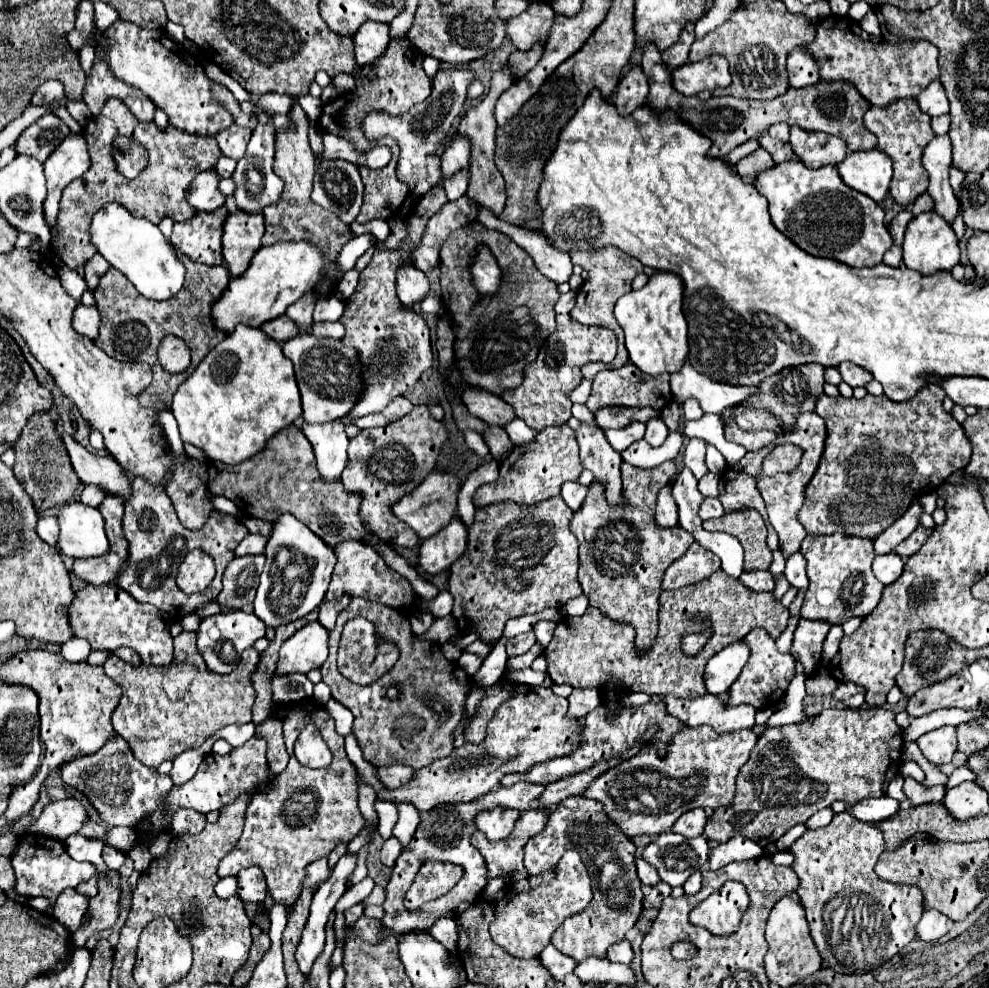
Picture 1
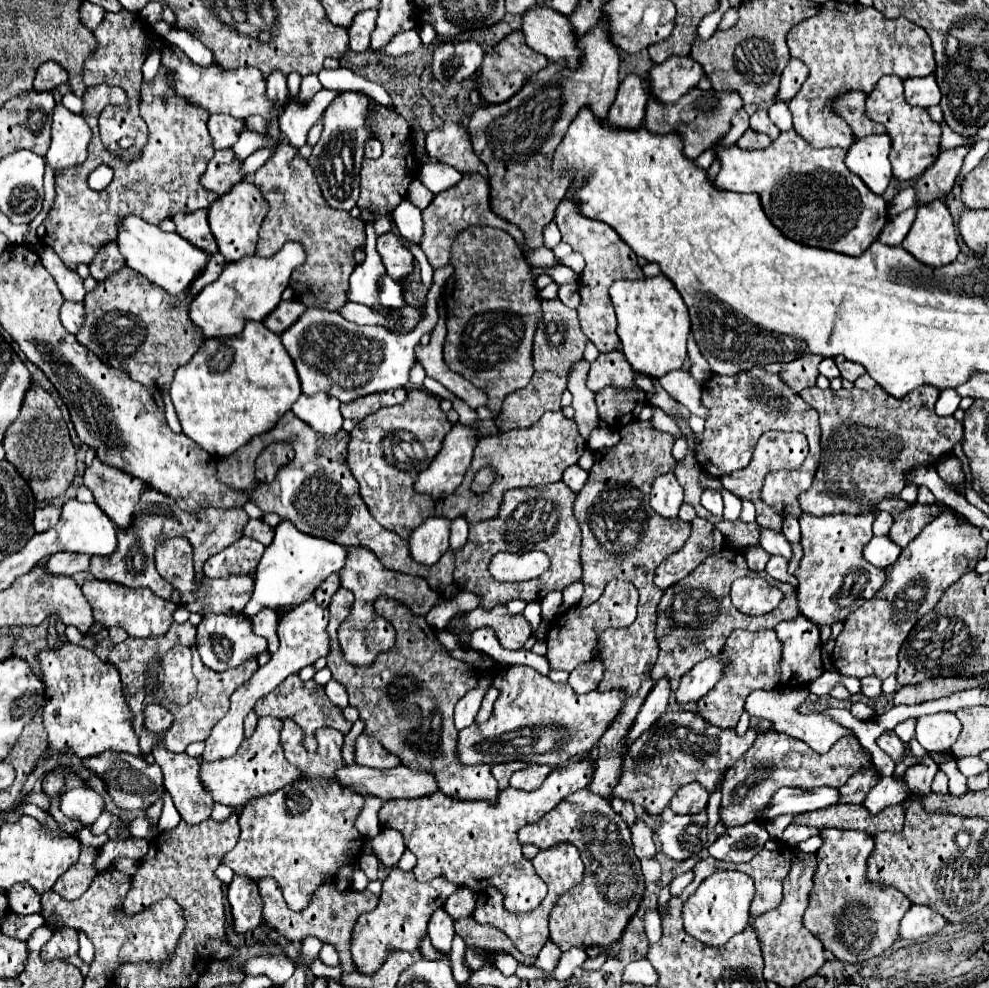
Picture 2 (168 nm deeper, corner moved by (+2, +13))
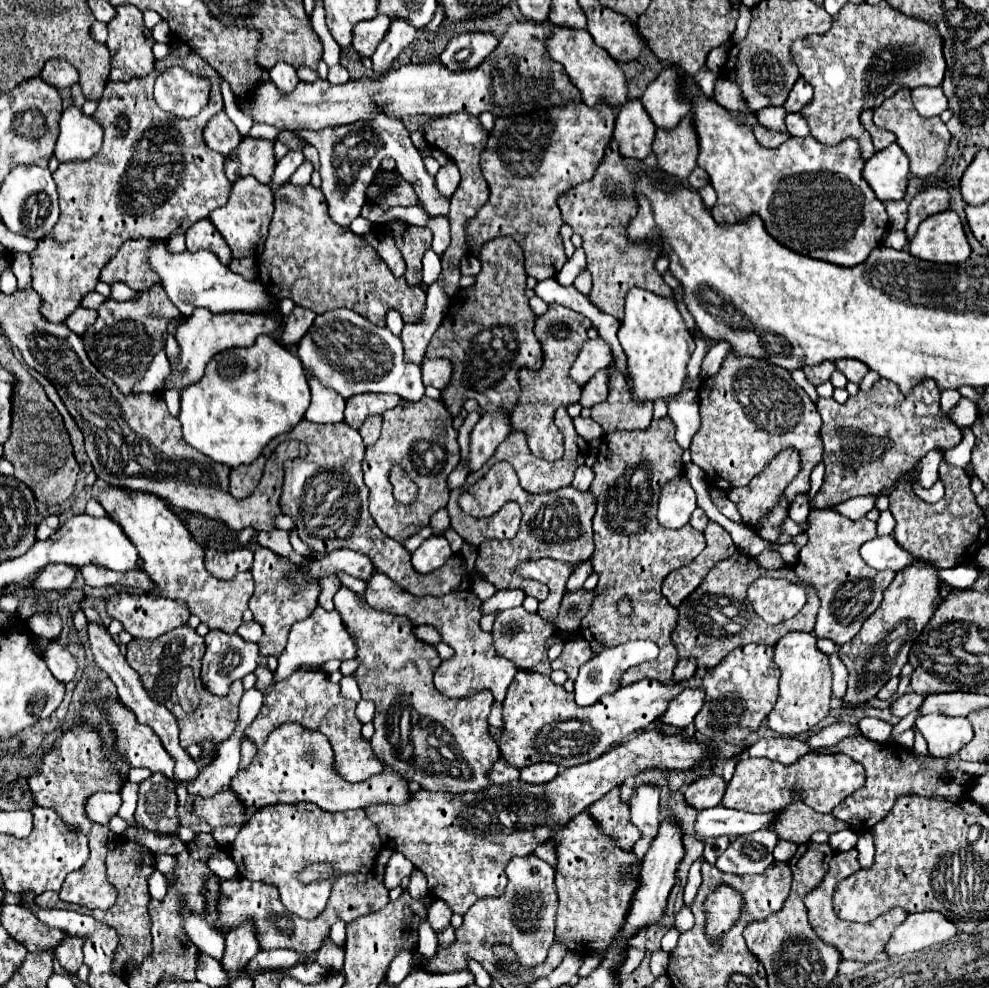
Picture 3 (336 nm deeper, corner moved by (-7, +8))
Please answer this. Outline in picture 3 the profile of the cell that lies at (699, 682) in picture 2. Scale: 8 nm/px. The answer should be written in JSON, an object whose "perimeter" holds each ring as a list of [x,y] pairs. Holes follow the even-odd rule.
{"perimeter":[[[685,688],[679,696],[669,702],[669,708],[661,716],[661,720],[675,728],[687,728],[693,724],[693,718],[705,704],[703,688]]]}

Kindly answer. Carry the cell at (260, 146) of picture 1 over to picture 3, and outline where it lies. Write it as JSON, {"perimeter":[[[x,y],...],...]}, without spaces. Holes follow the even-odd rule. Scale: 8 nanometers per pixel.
{"perimeter":[[[285,62],[275,64],[269,70],[269,78],[275,82],[275,86],[279,88],[279,92],[283,92],[283,94],[293,92],[293,88],[299,84],[299,78],[297,78],[295,68],[289,66],[289,64],[285,64]]]}

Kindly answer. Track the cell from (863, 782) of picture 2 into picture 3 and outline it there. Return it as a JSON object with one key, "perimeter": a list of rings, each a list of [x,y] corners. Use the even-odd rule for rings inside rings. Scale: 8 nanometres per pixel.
{"perimeter":[[[863,736],[847,738],[839,742],[833,748],[823,748],[819,752],[843,752],[851,756],[853,760],[861,762],[865,768],[865,784],[849,795],[839,806],[833,808],[833,816],[839,820],[845,820],[851,824],[855,832],[861,832],[861,828],[873,826],[879,820],[887,816],[895,800],[901,796],[917,794],[917,796],[955,796],[961,798],[969,790],[969,784],[973,778],[965,772],[947,772],[945,762],[935,758],[927,764],[919,764],[913,758],[913,752],[905,752],[905,748],[899,748],[897,744],[875,744]]]}

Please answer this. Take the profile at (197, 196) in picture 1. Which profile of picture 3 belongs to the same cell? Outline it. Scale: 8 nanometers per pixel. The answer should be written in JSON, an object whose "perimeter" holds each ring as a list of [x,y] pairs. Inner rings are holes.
{"perimeter":[[[243,138],[241,144],[225,158],[225,176],[235,184],[243,176],[255,176],[263,184],[271,184],[275,154],[271,140]]]}

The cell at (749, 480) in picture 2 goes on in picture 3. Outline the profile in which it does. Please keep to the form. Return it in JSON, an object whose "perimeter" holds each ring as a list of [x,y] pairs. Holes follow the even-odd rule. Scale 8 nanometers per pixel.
{"perimeter":[[[785,448],[785,450],[781,450],[781,452],[765,466],[765,470],[759,472],[747,486],[731,488],[731,490],[729,490],[729,500],[735,502],[737,510],[741,512],[743,522],[749,524],[751,528],[755,528],[755,526],[779,504],[785,486],[799,474],[799,470],[801,470],[799,450],[795,450],[795,448]]]}

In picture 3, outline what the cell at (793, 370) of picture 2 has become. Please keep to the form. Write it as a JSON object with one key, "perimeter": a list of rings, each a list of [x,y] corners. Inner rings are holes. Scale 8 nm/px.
{"perimeter":[[[821,362],[817,366],[809,366],[809,368],[803,368],[807,380],[813,384],[813,386],[819,386],[823,382],[827,382],[831,378],[835,370],[835,362]]]}

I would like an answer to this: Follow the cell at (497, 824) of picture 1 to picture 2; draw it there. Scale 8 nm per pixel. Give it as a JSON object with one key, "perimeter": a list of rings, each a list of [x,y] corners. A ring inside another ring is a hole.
{"perimeter":[[[340,587],[332,601],[330,601],[330,623],[328,623],[328,635],[330,635],[330,655],[328,655],[328,669],[332,671],[332,679],[336,679],[338,683],[342,683],[348,689],[348,697],[350,697],[350,705],[354,705],[360,711],[360,717],[364,719],[366,727],[364,733],[370,737],[376,737],[380,741],[380,745],[400,757],[400,763],[410,767],[410,769],[420,769],[420,771],[428,771],[428,761],[430,761],[430,773],[434,773],[438,789],[444,791],[446,795],[454,797],[454,799],[470,799],[470,801],[494,801],[496,793],[498,793],[498,783],[490,773],[490,767],[486,763],[482,765],[462,765],[458,761],[456,755],[456,745],[458,745],[458,729],[454,727],[452,721],[452,711],[454,705],[474,687],[478,687],[478,675],[476,671],[462,661],[456,661],[452,657],[448,657],[448,653],[444,651],[444,647],[438,643],[434,629],[426,623],[424,617],[416,617],[406,605],[400,605],[392,599],[378,599],[374,603],[374,611],[376,615],[388,619],[394,629],[396,629],[396,643],[394,647],[390,647],[388,651],[380,653],[376,657],[376,661],[370,667],[354,667],[350,665],[340,651],[338,645],[338,627],[340,623],[344,623],[344,617],[350,615],[354,603],[354,595],[352,591]]]}

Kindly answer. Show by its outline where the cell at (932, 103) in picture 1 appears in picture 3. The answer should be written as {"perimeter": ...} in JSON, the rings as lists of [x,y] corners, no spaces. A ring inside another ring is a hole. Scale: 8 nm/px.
{"perimeter":[[[927,86],[915,88],[911,90],[911,96],[913,96],[915,110],[925,118],[939,116],[943,110],[947,110],[947,100],[939,86],[937,88],[927,88]]]}

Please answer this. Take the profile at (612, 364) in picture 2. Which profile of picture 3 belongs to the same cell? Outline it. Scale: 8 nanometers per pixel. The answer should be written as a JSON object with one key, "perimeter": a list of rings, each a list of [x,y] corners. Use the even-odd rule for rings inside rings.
{"perimeter":[[[609,368],[599,370],[599,372],[585,384],[579,404],[585,406],[585,408],[591,408],[591,406],[603,402],[603,400],[607,398],[607,392],[609,392]]]}

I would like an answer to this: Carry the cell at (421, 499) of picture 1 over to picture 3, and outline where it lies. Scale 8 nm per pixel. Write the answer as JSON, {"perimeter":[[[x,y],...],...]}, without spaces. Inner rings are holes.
{"perimeter":[[[483,414],[481,420],[475,424],[475,428],[471,430],[469,436],[469,458],[467,458],[467,468],[469,472],[475,472],[481,468],[481,464],[485,464],[495,448],[509,436],[511,426],[509,426],[509,416],[503,414]]]}

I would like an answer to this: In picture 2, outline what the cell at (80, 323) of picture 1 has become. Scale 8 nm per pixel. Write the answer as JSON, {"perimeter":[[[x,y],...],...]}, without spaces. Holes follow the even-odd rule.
{"perimeter":[[[66,301],[66,303],[62,305],[60,319],[62,319],[62,325],[66,327],[66,331],[78,333],[78,329],[80,329],[82,323],[84,323],[84,305],[82,305],[82,303]]]}

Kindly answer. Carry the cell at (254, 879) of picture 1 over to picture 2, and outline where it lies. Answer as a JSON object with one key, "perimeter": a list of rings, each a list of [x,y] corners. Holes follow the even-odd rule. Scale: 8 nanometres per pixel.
{"perimeter":[[[234,877],[228,887],[228,903],[232,909],[232,925],[236,935],[252,933],[262,921],[262,899],[256,883],[244,877]]]}

